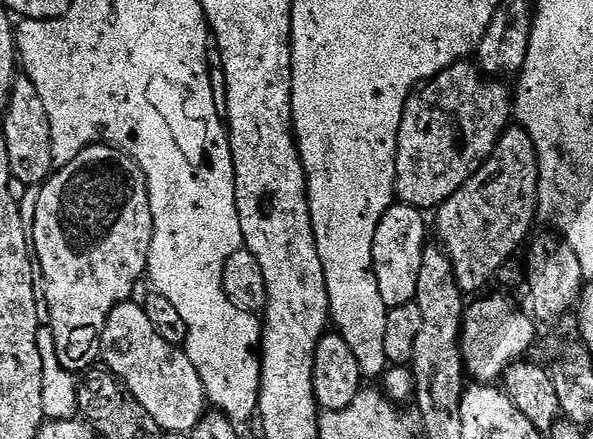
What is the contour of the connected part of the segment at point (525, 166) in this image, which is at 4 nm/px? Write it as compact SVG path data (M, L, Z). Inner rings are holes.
M519 126L504 129L496 149L490 154L488 161L470 177L445 204L440 205L436 216L436 228L440 231L439 247L450 258L454 278L460 291L465 294L479 293L488 283L495 281L499 270L511 261L522 245L529 239L533 231L532 223L538 220L536 195L538 194L538 156L534 150L534 142L528 131Z

